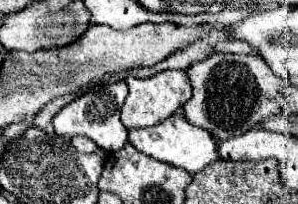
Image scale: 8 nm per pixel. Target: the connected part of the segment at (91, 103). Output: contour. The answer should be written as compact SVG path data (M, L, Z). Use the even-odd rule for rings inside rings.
M125 82L105 84L105 86L99 86L99 88L91 90L91 92L87 92L85 96L81 96L81 98L73 100L71 104L67 104L53 118L55 134L57 136L67 136L67 138L87 136L107 152L119 150L127 142L127 130L119 120L119 112L121 112L121 106L123 106L125 98L127 98L127 84Z

